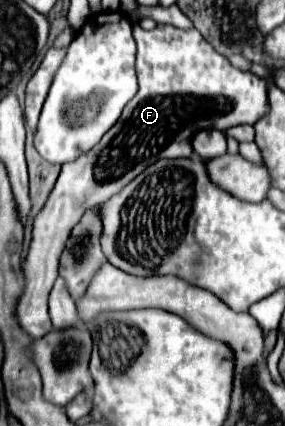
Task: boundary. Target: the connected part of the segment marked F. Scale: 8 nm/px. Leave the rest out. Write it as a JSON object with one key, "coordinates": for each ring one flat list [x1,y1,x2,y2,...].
{"coordinates":[[134,23,132,31,138,45,136,71,140,89,136,97,124,107,116,125,96,147,92,147,92,151,62,165,48,201,34,217,30,249,22,263,24,293,16,305,16,319,22,331,36,339,52,331,48,295,58,277,60,255,66,241,88,209,108,201,154,161,164,157,192,157,192,137,198,131,226,131,242,123,252,125,266,113,268,83,248,71,232,67,224,55,212,51,212,45,200,31,182,31,170,25,158,25,152,31,144,31,138,23]]}

